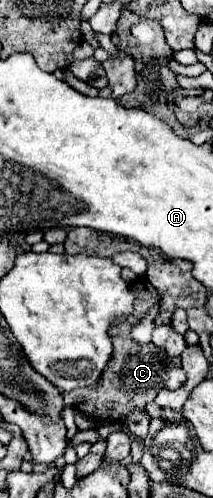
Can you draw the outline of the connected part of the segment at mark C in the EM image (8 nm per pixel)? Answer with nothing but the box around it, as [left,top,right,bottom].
[64,339,186,421]

